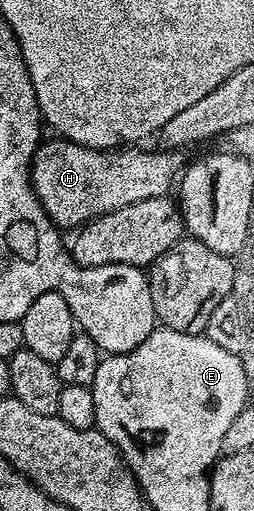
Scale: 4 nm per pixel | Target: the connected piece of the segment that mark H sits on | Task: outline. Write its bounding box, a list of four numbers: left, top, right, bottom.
[32,140,186,228]

